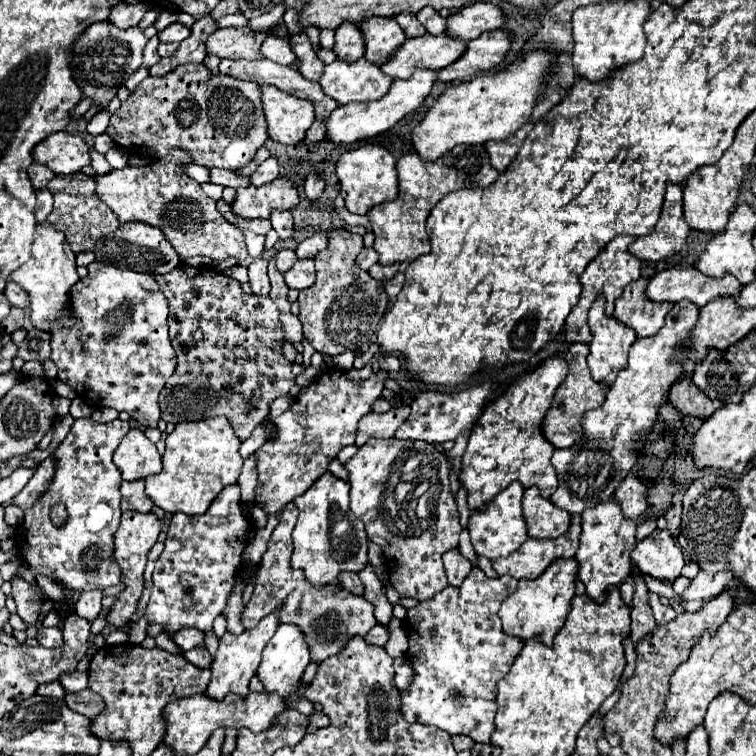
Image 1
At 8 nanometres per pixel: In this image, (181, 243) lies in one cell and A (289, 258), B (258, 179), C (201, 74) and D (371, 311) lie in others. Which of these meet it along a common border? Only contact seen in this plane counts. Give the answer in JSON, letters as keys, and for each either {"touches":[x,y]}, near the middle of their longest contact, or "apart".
{"A":"apart","B":"apart","C":{"touches":[172,150]},"D":"apart"}

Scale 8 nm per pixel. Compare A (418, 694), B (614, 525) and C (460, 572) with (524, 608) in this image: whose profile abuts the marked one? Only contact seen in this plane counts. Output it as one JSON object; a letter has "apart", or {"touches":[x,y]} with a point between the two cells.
{"A":{"touches":[500,619]},"B":{"touches":[577,566]},"C":"apart"}

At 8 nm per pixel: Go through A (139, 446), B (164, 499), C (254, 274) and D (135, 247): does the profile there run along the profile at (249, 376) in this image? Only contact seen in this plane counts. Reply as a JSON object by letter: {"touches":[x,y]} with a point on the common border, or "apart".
{"A":"apart","B":{"touches":[214,417]},"C":{"touches":[260,294]},"D":{"touches":[169,271]}}

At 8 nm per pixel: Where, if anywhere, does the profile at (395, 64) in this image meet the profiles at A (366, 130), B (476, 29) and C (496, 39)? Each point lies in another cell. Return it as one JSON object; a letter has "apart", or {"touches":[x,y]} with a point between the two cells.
{"A":{"touches":[414,71]},"B":{"touches":[454,37]},"C":{"touches":[455,60]}}

